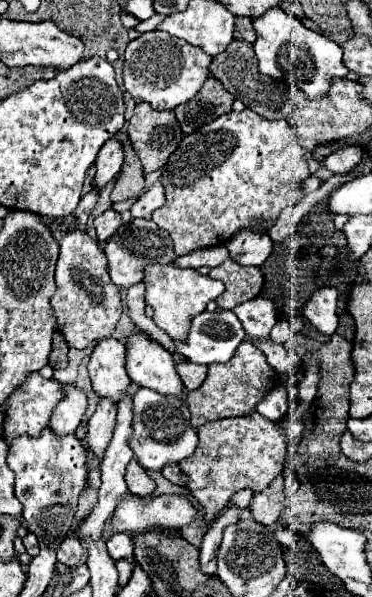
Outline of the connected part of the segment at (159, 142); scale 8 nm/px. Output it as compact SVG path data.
M148 103L136 105L128 121L128 135L146 173L164 167L182 139L174 111L158 111Z

